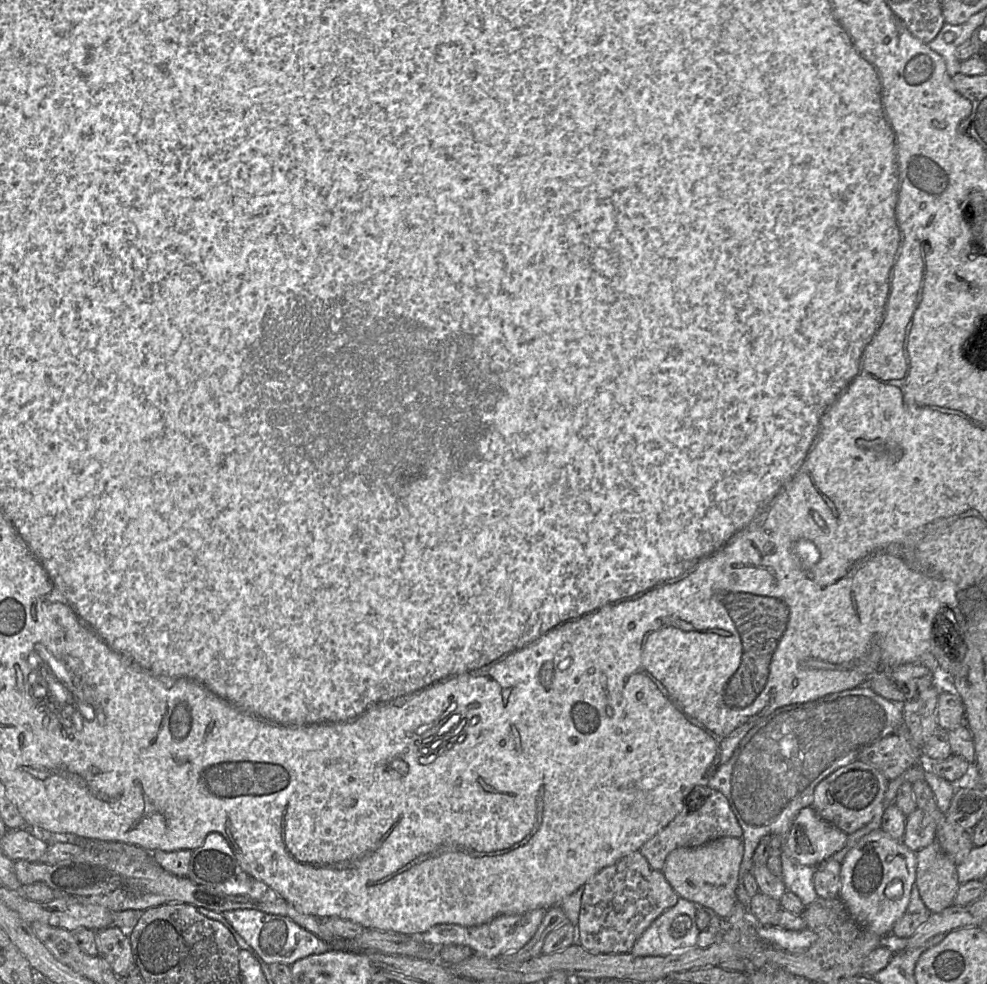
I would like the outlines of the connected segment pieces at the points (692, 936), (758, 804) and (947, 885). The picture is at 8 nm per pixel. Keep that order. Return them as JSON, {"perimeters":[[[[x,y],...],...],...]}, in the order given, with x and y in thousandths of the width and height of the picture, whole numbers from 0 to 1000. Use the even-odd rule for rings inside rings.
{"perimeters":[[[[688,912],[684,921],[672,927],[651,947],[643,957],[638,970],[641,972],[676,972],[706,962],[709,948],[705,939],[707,922],[712,921],[704,920]],[[689,930],[697,930],[701,941],[693,952],[683,954],[679,949],[679,943],[682,935]]],[[[870,697],[839,706],[829,714],[789,720],[757,744],[741,770],[727,780],[716,799],[737,811],[752,841],[754,866],[747,915],[758,926],[761,912],[752,894],[757,886],[761,886],[766,861],[776,849],[788,849],[792,853],[791,893],[797,905],[807,910],[817,922],[829,913],[824,890],[830,879],[810,878],[793,865],[804,833],[812,822],[823,818],[825,803],[833,793],[867,772],[872,761],[909,746],[915,738],[913,715],[888,705],[878,697]]],[[[948,853],[928,867],[927,900],[943,929],[966,920],[973,900],[969,879]]]]}

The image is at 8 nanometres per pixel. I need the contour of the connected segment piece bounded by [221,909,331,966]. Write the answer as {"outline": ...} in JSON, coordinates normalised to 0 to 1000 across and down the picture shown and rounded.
{"outline":[[[239,924],[224,929],[271,981],[286,979],[294,982],[303,975],[317,970],[326,970],[335,964],[334,959],[289,931],[273,929],[259,924]]]}

